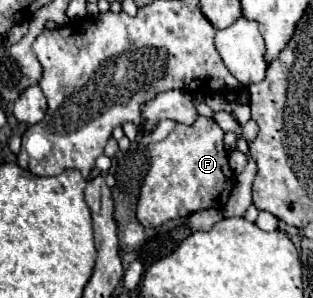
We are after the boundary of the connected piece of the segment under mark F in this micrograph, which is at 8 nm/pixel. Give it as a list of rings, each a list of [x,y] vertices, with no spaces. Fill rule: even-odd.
[[[204,116],[196,124],[176,124],[174,132],[160,142],[148,144],[150,170],[140,188],[136,218],[142,226],[162,226],[174,218],[186,218],[192,212],[208,208],[224,208],[232,190],[234,174],[228,166],[228,152],[224,150],[222,128]],[[226,184],[226,200],[224,200]]]

